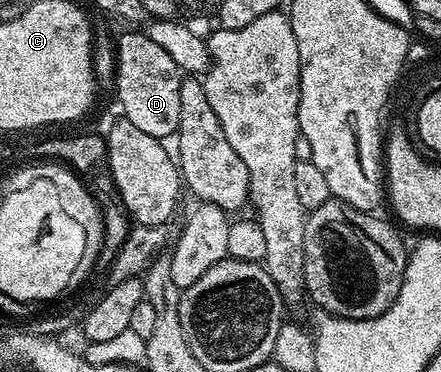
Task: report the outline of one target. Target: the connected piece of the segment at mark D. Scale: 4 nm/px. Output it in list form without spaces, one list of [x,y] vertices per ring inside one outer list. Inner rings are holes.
[[[144,31],[122,34],[120,42],[114,45],[114,52],[114,90],[116,89],[116,97],[124,108],[123,120],[134,123],[134,127],[146,131],[146,135],[154,135],[161,139],[171,138],[178,127],[178,119],[182,116],[182,70],[175,65],[169,52],[163,47],[158,47]]]

